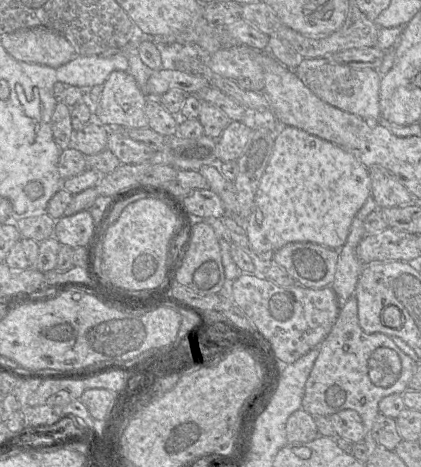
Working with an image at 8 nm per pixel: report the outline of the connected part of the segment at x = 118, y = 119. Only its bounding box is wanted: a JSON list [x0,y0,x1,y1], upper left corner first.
[95,71,148,127]

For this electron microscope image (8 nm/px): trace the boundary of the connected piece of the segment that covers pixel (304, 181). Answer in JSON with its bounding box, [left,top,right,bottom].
[246,126,371,257]

